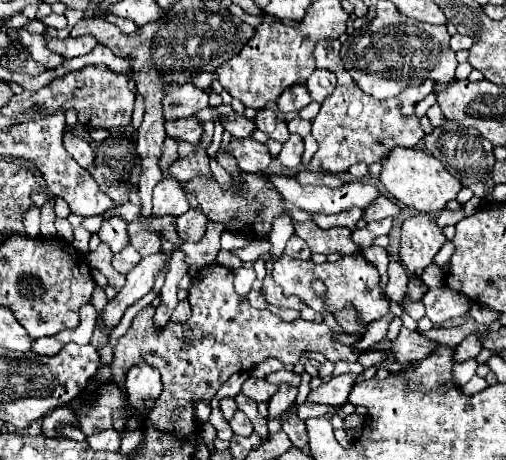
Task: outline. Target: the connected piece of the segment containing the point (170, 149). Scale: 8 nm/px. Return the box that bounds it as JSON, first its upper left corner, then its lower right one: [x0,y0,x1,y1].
[159,138,181,178]

